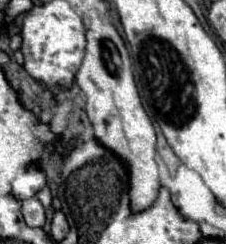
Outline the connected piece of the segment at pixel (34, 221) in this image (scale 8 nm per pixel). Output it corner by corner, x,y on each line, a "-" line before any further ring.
31,197
31,199
25,199
21,201
21,209
23,209
23,217
25,217
25,223
29,227
43,227
47,217
45,217
45,209
43,205
39,203
37,197

